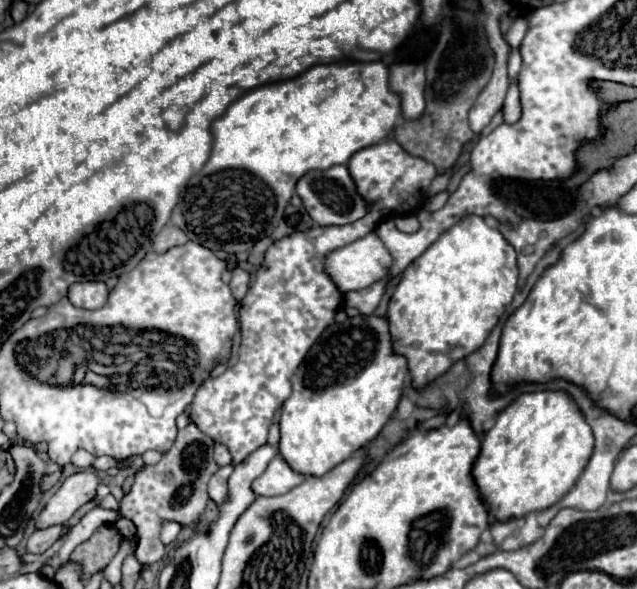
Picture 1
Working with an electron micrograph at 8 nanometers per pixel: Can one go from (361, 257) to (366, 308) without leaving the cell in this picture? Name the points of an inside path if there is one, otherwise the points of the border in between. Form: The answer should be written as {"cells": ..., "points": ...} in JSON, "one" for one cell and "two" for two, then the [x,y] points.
{"cells":"two","points":[[344,294],[349,293],[350,291],[363,291],[364,289],[371,287],[374,283],[377,283],[378,281],[383,281],[385,278],[388,279]]}

